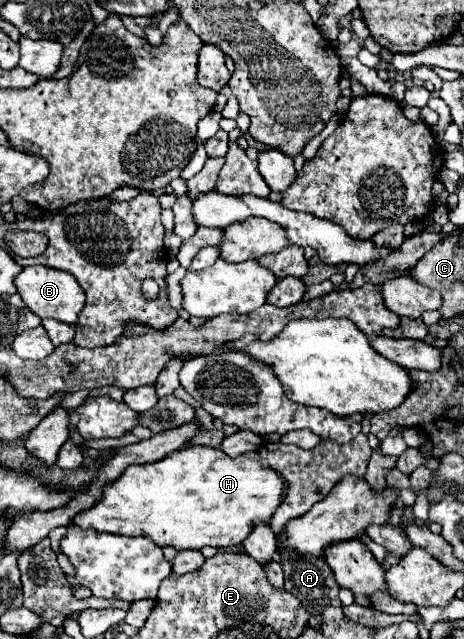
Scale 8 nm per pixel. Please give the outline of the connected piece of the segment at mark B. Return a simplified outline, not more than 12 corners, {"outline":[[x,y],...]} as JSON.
{"outline":[[24,267],[22,301],[40,319],[76,323],[84,289],[66,271]]}

